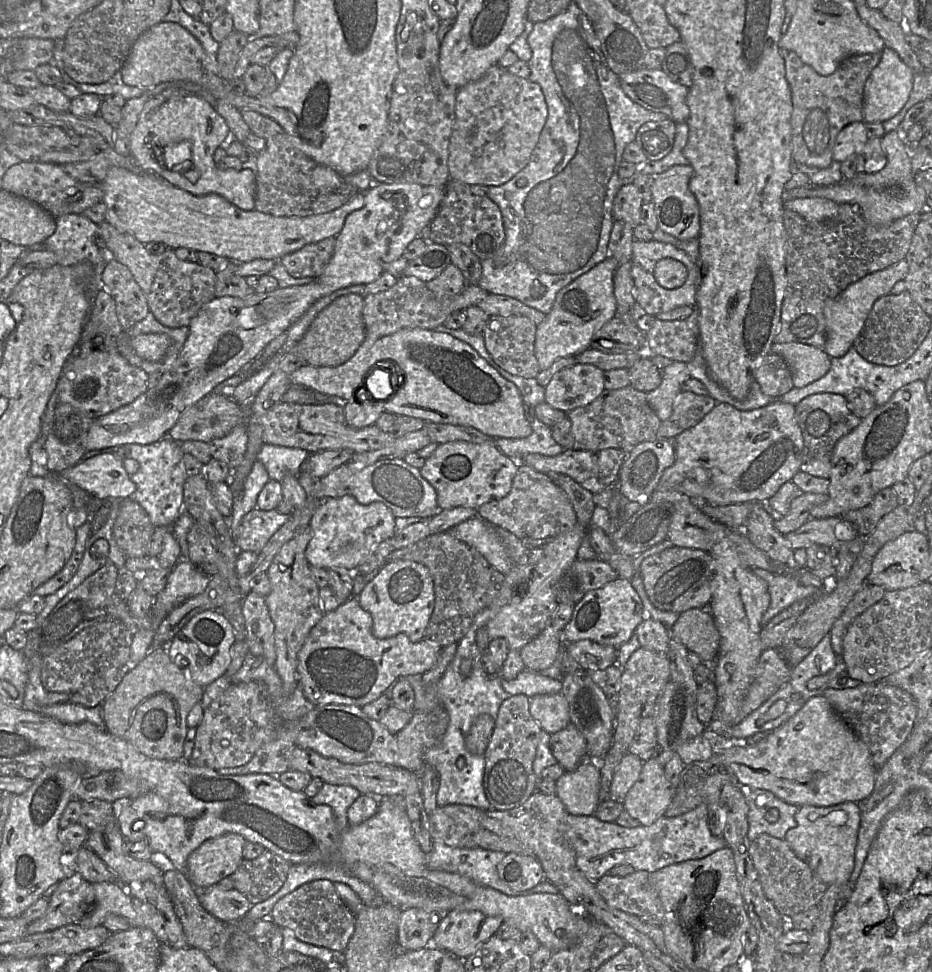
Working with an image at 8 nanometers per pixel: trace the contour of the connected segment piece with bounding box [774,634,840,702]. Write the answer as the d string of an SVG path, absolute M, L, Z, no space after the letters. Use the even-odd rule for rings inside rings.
M826 635L813 650L794 668L792 668L789 682L784 684L775 694L778 700L791 700L794 693L801 696L801 700L807 702L808 697L817 697L816 690L807 688L810 679L822 676L835 668L840 658L834 653L831 646L830 635Z

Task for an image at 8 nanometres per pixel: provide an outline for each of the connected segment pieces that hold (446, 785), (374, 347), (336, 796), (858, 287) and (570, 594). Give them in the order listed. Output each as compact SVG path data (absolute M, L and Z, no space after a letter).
M490 607L484 608L475 616L466 635L457 642L456 654L437 687L424 687L421 675L405 677L415 692L414 711L430 712L438 705L443 705L449 716L442 740L424 754L425 767L434 769L440 780L436 798L438 806L464 804L479 810L488 810L490 807L483 789L484 756L471 754L465 746L465 736L475 718L488 714L495 719L503 701L511 696L503 689L502 678L499 675L488 675L480 663L481 650L477 646L476 636L490 616Z
M402 329L384 336L375 342L367 338L356 353L344 364L334 367L305 364L291 376L292 385L310 388L325 395L336 396L345 401L355 401L365 394L365 380L374 367L389 368L394 364L402 373L402 384L396 393L384 401L385 411L398 416L411 416L425 422L449 423L471 426L491 438L526 438L532 434L532 427L525 416L524 403L519 389L505 379L468 343L435 329Z
M324 783L321 790L310 799L315 804L330 806L338 827L344 829L349 826L348 808L360 795L361 793L355 787Z
M903 259L886 269L865 276L848 286L847 289L837 297L826 301L824 306L824 317L827 339L824 351L829 357L840 358L853 347L853 343L861 332L874 303L880 297L891 294L894 285L898 281L905 279L908 270L908 262Z
M599 558L575 559L556 584L556 600L575 605L587 592L601 588L618 577L616 570Z

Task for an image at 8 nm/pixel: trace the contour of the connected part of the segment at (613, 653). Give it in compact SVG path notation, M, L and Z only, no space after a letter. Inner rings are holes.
M579 640L569 643L570 656L586 671L604 670L617 665L617 648L591 640Z

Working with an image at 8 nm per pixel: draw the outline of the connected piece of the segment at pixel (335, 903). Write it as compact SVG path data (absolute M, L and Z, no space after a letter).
M316 880L301 885L281 898L273 907L270 919L280 928L293 931L297 939L315 946L326 947L333 952L343 953L355 930L355 913L340 899L334 883L329 880Z

